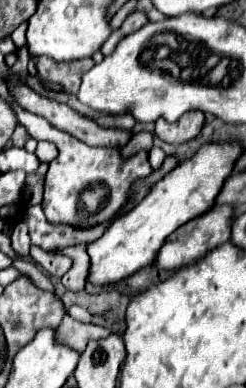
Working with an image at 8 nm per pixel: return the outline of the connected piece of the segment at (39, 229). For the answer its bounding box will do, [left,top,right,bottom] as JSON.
[25,205,109,251]

